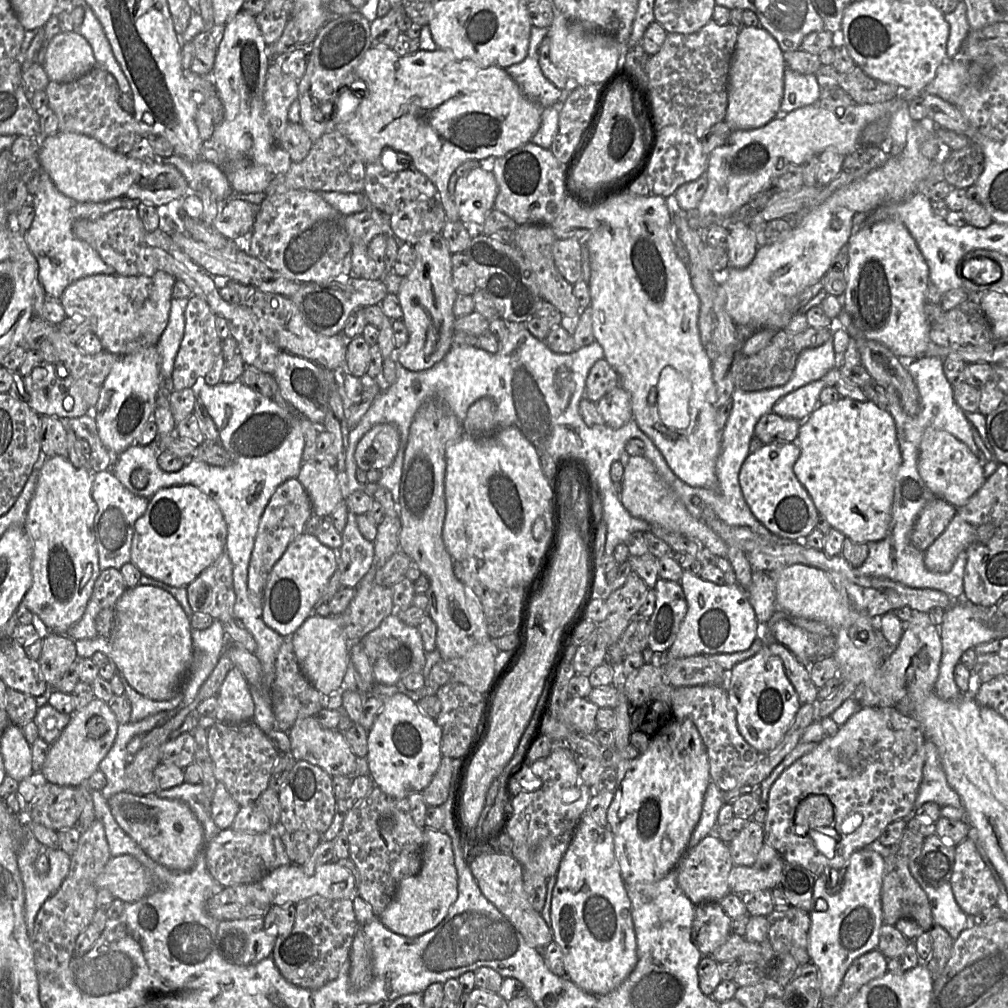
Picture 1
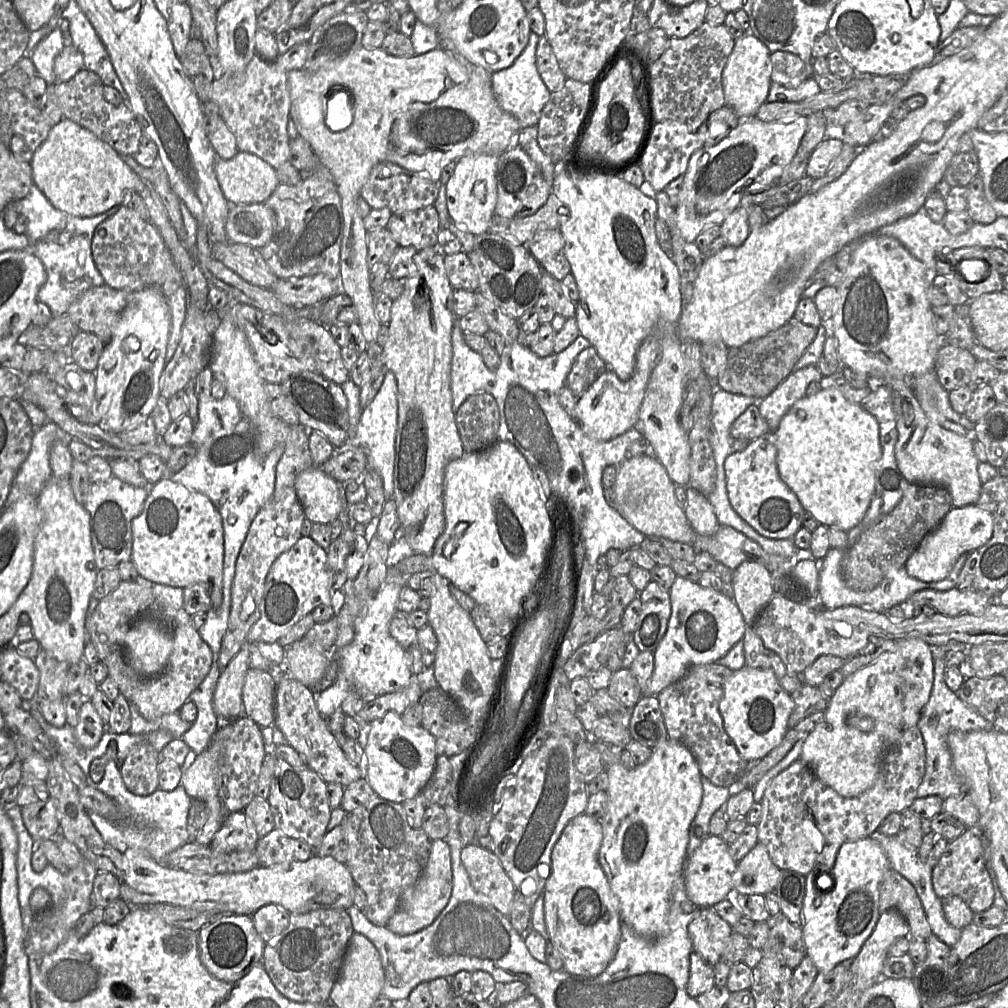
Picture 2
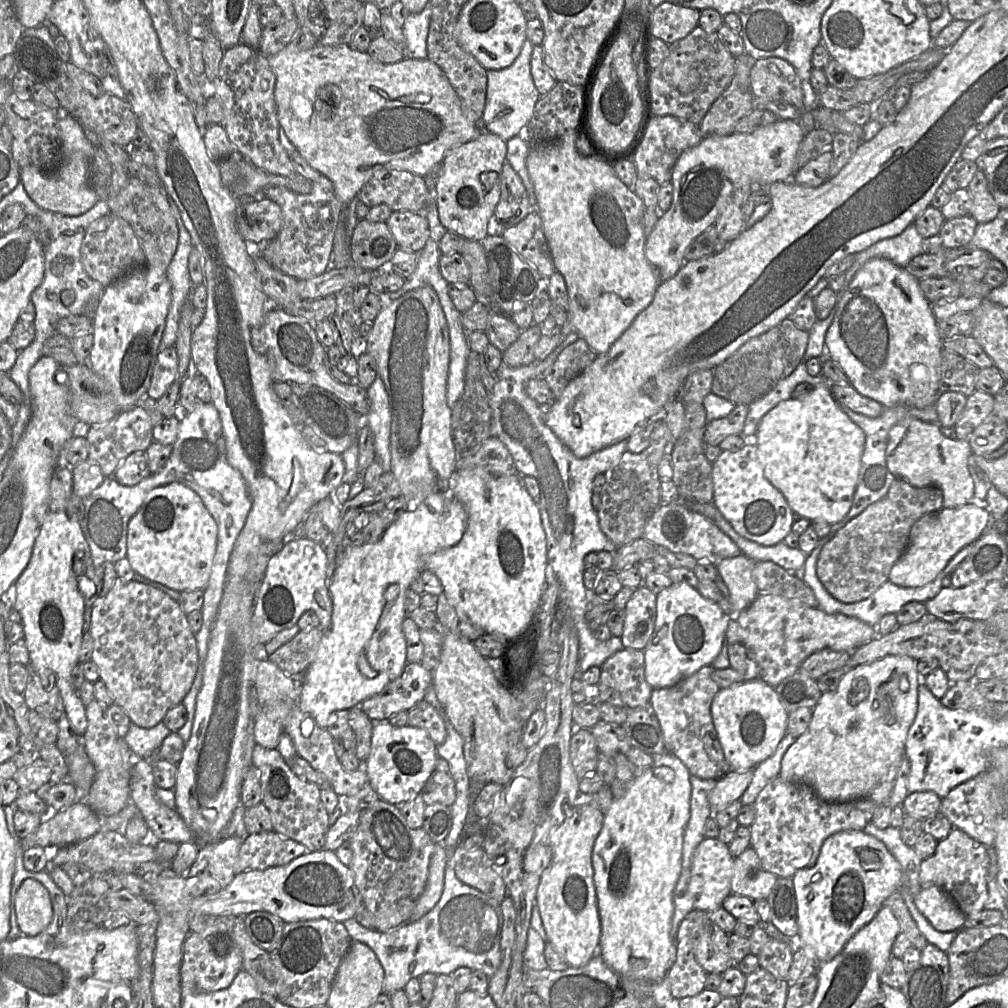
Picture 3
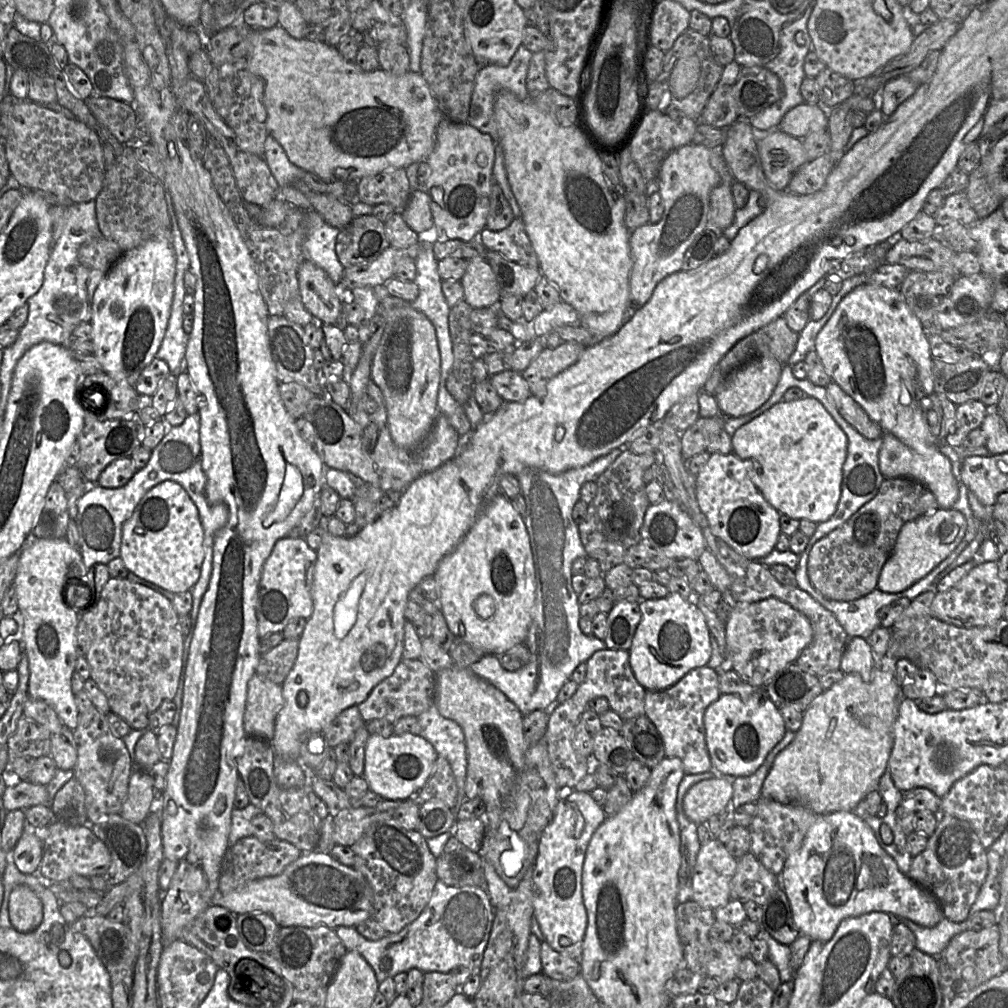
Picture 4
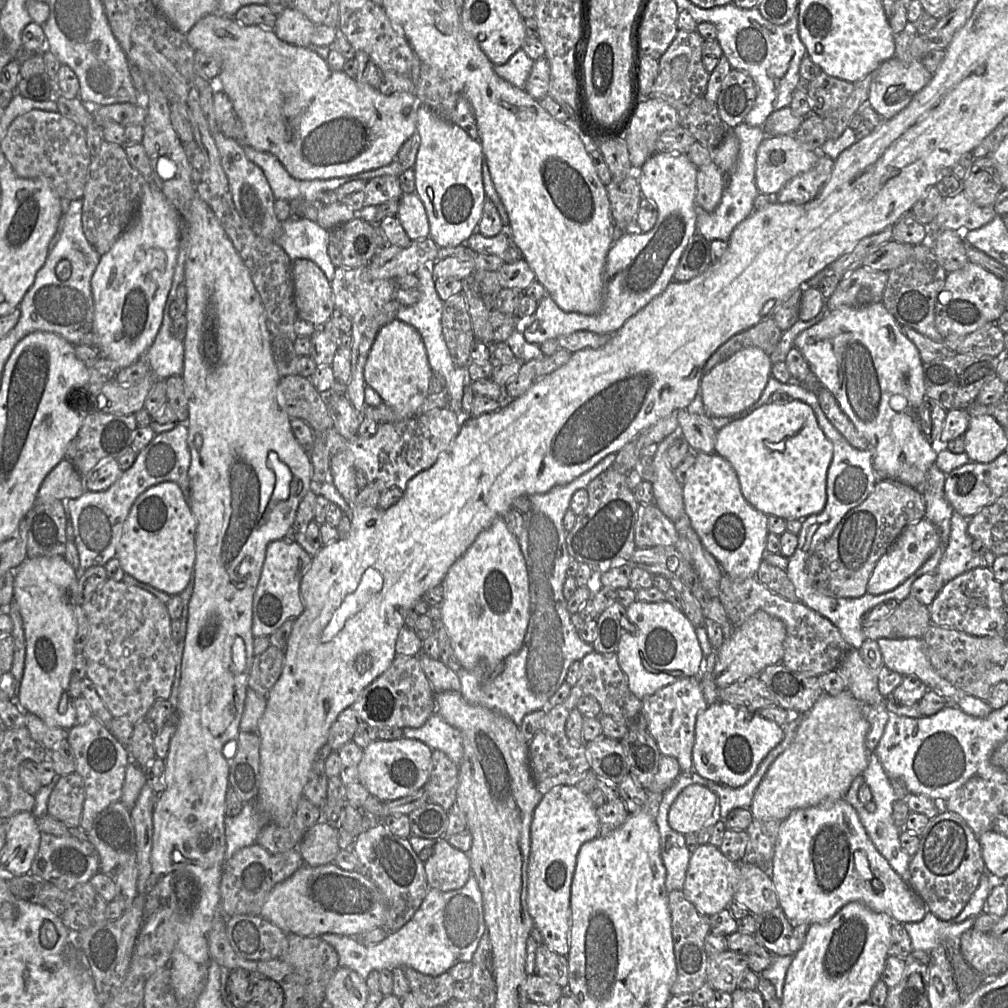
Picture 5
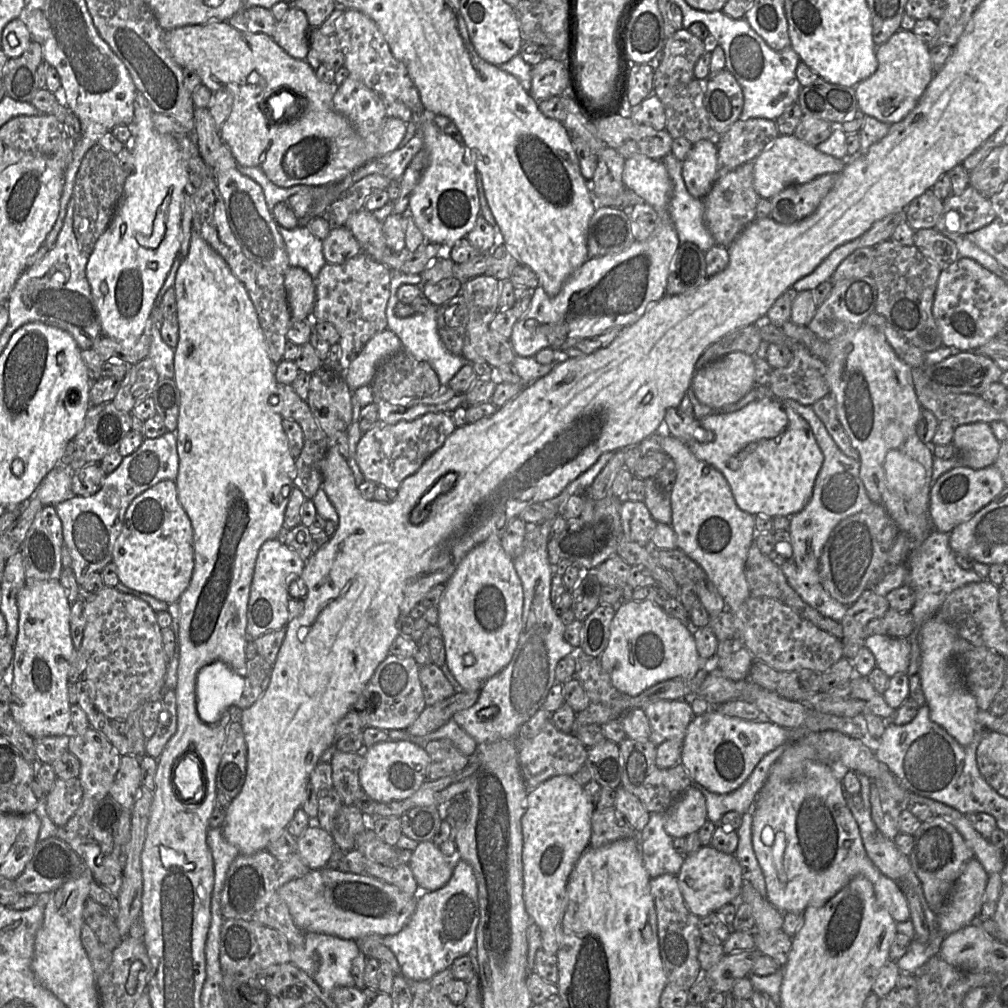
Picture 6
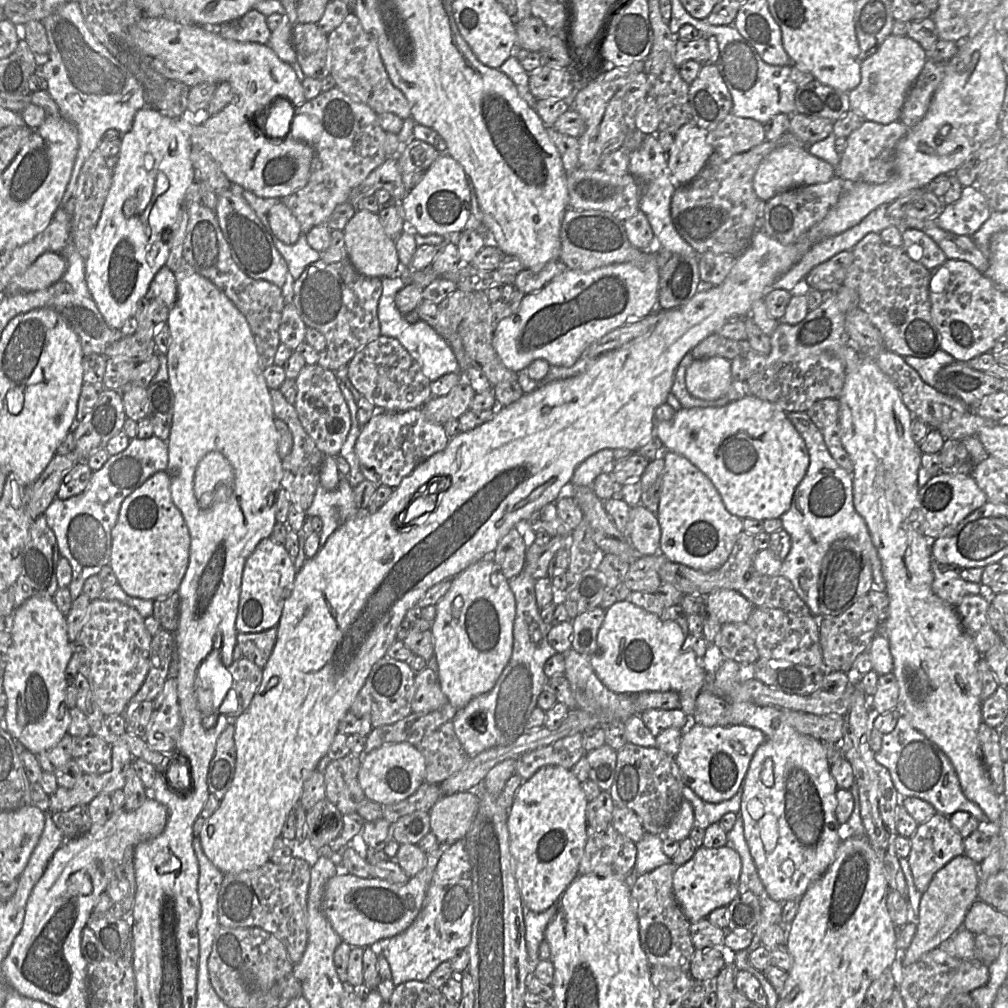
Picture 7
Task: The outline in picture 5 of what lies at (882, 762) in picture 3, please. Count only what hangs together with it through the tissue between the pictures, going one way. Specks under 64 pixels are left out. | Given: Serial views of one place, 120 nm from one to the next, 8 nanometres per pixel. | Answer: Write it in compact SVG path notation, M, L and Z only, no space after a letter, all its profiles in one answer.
M847 689L843 690L842 692L834 696L823 691L823 693L820 695L820 697L812 706L812 708L807 713L805 713L802 723L798 727L796 736L792 741L792 743L783 753L781 753L774 760L774 762L770 765L767 772L765 773L763 779L759 783L754 793L752 804L750 806L750 810L754 819L760 821L768 821L774 819L784 820L794 810L809 808L812 806L819 805L827 800L841 799L845 797L853 780L857 776L862 775L863 771L867 768L869 763L870 751L868 750L865 742L866 735L869 730L869 723L862 713L862 706L863 704L860 703L858 700L856 700L855 697L851 694L851 692L848 691Z

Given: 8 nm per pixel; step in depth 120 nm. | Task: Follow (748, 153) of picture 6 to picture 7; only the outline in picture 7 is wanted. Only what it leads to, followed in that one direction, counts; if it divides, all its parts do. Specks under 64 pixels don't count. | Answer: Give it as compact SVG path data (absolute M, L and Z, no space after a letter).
M729 114L707 131L706 140L711 147L708 164L721 165L732 156L762 144L765 141L764 124Z

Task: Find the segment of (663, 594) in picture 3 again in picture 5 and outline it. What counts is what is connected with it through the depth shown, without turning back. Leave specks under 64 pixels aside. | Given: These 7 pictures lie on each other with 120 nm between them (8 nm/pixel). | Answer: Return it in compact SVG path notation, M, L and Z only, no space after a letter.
M636 600L626 609L627 619L635 626L635 633L624 632L616 655L631 692L639 699L643 699L680 678L696 676L707 705L715 703L720 688L714 683L711 673L706 672L704 675L699 673L703 652L695 633L695 626L685 614L665 600L658 602Z

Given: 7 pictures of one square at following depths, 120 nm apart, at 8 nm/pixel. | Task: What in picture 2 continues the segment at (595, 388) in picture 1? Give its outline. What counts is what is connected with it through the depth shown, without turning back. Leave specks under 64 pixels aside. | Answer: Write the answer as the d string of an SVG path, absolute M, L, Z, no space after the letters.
M592 346L587 347L576 357L565 386L576 396L581 396L606 370L607 364L597 350Z

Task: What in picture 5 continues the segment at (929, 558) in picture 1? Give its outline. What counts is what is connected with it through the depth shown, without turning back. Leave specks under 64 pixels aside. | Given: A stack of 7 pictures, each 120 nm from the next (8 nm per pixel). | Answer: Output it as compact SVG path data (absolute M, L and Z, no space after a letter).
M925 518L908 525L876 564L867 584L867 592L883 594L905 582L935 553L940 539L939 529Z

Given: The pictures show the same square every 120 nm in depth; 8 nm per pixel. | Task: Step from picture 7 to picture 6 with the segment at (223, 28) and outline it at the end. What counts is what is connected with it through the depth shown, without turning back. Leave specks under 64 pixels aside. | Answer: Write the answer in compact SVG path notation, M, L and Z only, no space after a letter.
M262 7L242 9L234 14L227 22L239 31L263 33L271 37L275 32L277 23L270 9Z

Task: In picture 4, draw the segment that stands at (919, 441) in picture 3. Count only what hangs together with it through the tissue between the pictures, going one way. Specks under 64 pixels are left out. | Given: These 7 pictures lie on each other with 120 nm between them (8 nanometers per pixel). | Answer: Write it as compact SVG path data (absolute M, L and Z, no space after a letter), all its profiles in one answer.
M884 433L878 460L884 478L906 478L922 484L934 494L940 509L952 509L958 500L959 482L952 472L952 463L935 444L917 445L911 448L893 434Z

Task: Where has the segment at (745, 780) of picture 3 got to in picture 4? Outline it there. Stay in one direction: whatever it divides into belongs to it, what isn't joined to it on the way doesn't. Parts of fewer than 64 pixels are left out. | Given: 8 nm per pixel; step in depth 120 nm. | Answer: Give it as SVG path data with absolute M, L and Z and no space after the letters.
M718 778L700 781L686 792L683 811L695 824L707 824L712 816L727 810L732 794L732 783L728 780Z

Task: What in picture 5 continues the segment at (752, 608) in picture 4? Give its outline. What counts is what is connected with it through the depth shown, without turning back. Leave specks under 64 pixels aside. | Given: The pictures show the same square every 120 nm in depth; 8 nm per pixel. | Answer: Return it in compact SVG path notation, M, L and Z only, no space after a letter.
M763 610L753 613L743 624L734 628L734 632L728 639L724 639L721 647L717 650L715 666L711 672L713 681L717 687L723 688L740 679L758 674L767 666L780 663L784 654L784 640L786 628L784 623Z

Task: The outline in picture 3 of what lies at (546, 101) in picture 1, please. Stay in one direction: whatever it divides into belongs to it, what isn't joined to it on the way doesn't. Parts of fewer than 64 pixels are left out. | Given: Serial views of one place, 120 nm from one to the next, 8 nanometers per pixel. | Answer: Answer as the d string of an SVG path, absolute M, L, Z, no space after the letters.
M526 40L519 56L511 66L487 72L487 100L481 123L484 131L492 132L505 141L518 136L521 130L529 124L541 97L531 75L533 49L534 45Z

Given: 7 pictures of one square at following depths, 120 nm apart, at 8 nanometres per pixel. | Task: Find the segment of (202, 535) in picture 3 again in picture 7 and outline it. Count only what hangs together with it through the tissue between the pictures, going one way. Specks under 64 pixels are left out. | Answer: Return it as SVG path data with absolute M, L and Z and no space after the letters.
M165 471L150 476L122 502L111 531L109 565L123 591L135 598L162 599L177 592L190 559L190 535L180 510L171 499Z

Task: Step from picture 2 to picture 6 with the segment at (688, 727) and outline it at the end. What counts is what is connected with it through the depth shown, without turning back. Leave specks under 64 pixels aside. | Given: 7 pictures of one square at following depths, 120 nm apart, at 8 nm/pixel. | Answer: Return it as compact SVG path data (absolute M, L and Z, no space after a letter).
M684 699L656 700L643 709L649 725L651 741L656 747L666 740L683 742L688 725L695 717L691 703Z

